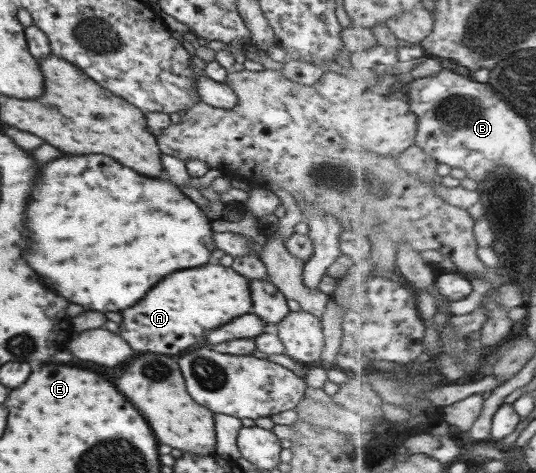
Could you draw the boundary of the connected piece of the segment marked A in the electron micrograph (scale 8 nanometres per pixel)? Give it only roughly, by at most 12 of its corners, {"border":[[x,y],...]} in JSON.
{"border":[[229,267],[175,271],[121,311],[133,351],[175,355],[249,313]]}

